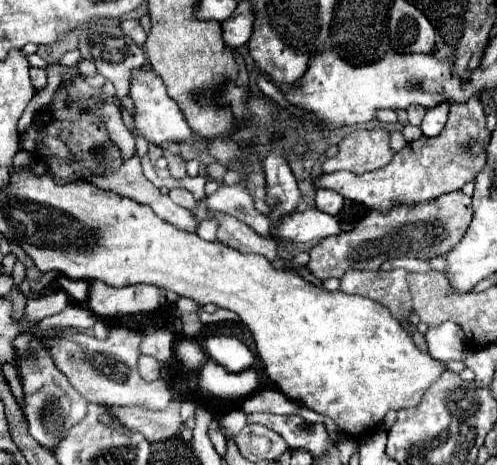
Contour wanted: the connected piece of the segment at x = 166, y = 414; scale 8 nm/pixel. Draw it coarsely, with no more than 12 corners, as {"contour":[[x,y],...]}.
{"contour":[[178,403],[164,411],[122,406],[112,413],[148,441],[178,435]]}

